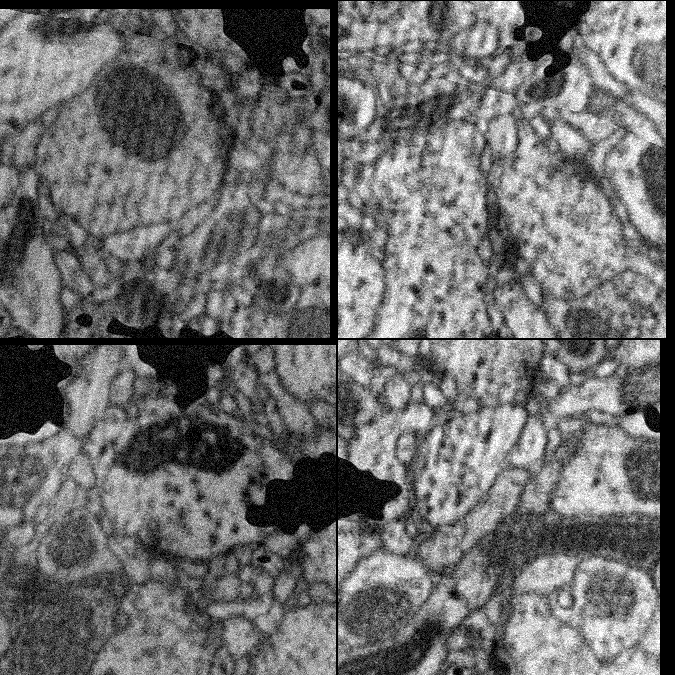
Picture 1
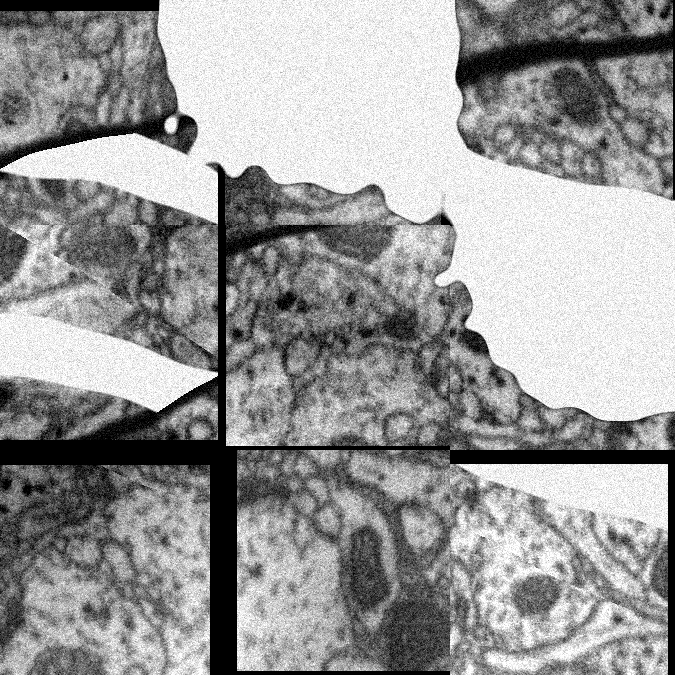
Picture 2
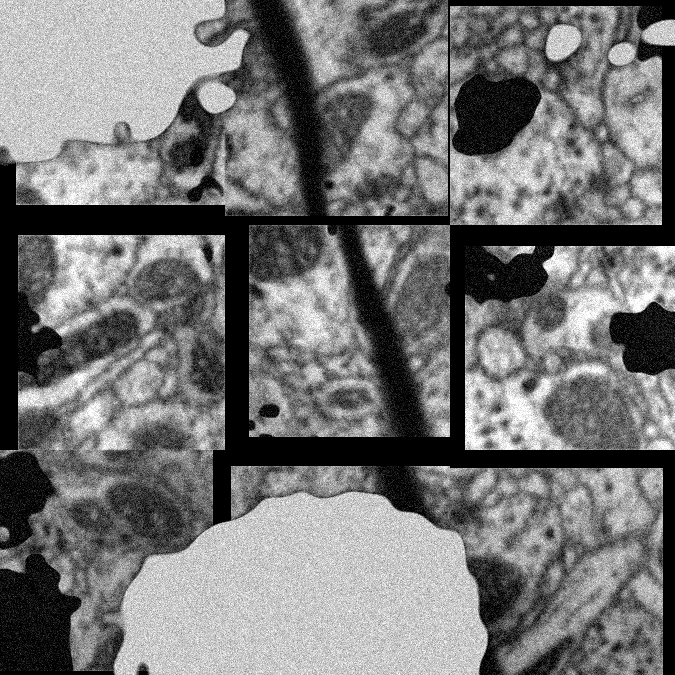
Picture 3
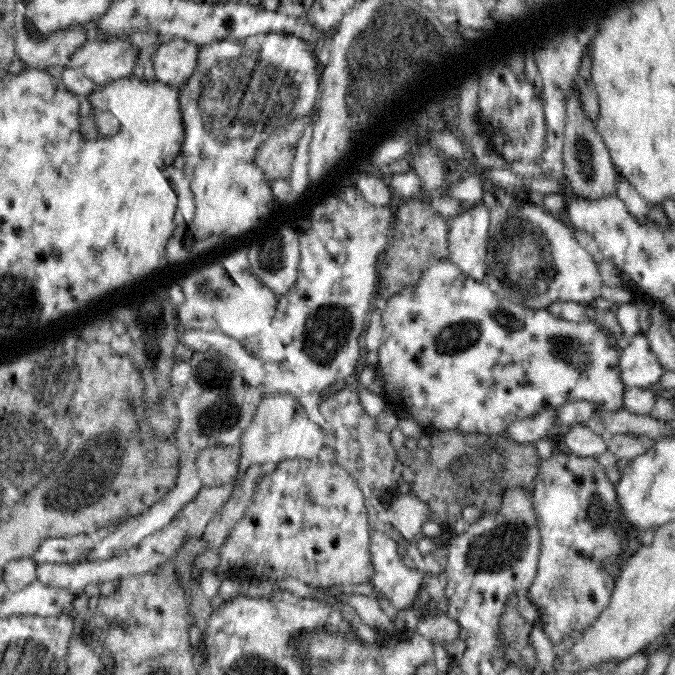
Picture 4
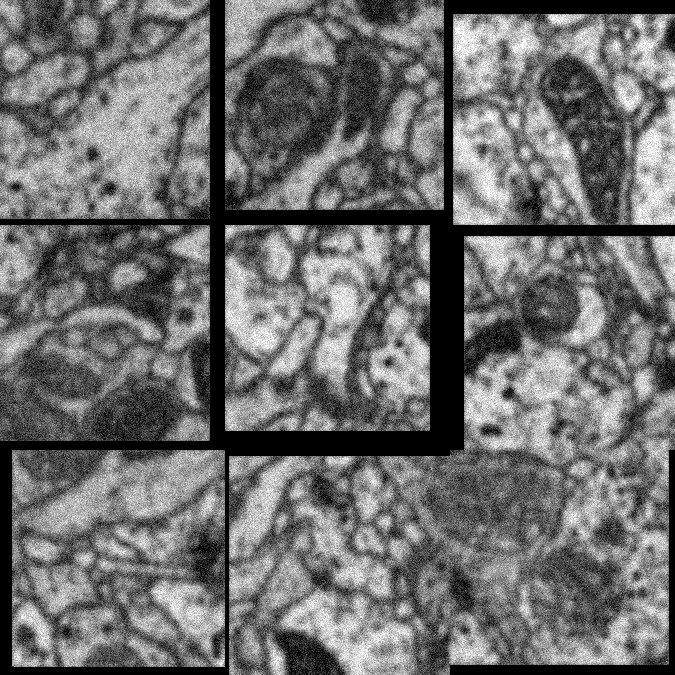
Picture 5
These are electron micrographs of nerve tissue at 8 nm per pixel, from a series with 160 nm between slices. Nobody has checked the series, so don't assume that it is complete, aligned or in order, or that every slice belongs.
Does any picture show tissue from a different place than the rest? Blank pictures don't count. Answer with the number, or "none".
none

